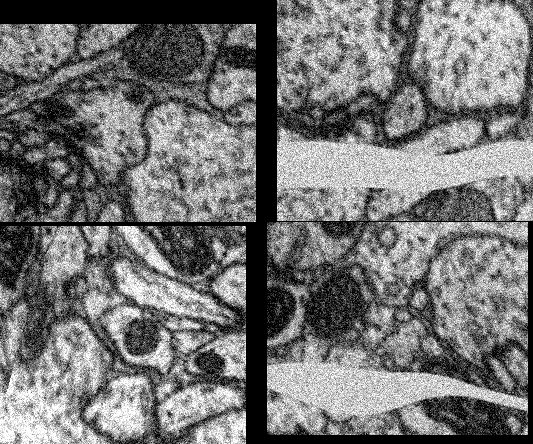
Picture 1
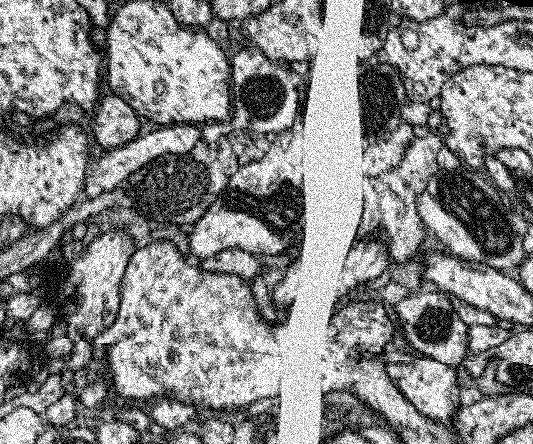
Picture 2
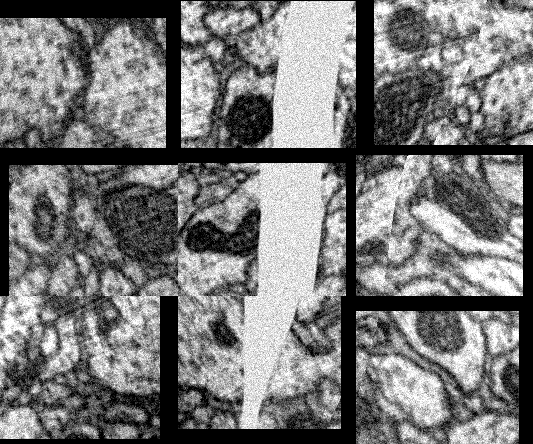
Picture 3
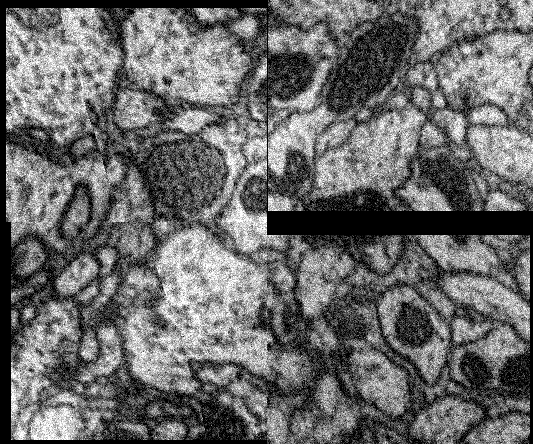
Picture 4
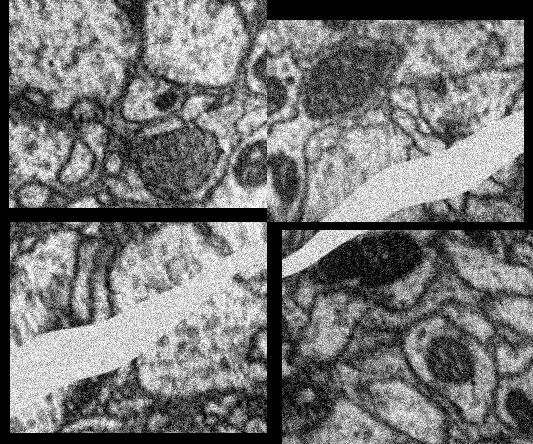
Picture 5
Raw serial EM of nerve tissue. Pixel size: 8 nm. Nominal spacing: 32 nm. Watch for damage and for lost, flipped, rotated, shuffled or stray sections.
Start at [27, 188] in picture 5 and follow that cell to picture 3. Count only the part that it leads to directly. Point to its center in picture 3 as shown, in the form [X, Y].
[13, 257]

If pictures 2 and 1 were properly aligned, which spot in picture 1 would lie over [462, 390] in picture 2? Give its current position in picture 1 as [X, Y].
[153, 392]

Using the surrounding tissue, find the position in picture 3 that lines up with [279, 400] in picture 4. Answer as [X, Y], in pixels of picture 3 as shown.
[269, 404]

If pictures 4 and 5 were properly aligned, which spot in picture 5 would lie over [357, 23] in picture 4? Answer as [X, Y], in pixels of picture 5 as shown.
[317, 51]

